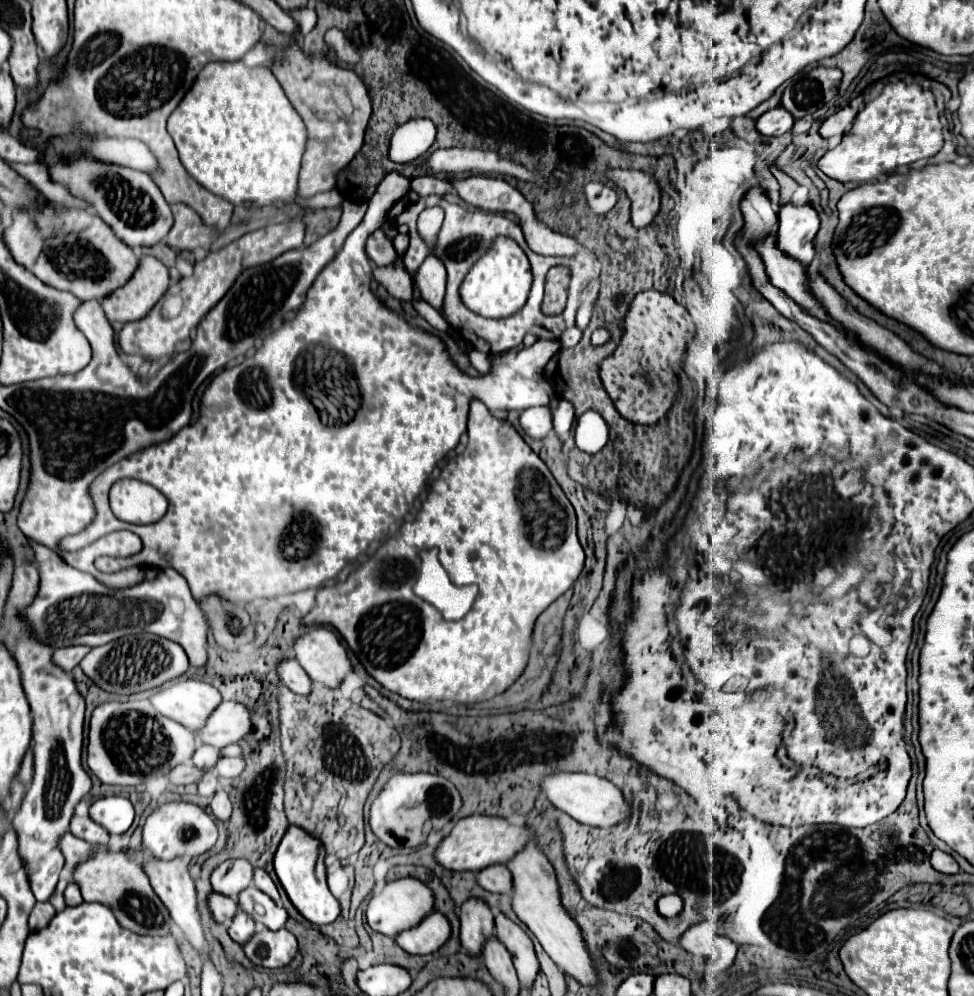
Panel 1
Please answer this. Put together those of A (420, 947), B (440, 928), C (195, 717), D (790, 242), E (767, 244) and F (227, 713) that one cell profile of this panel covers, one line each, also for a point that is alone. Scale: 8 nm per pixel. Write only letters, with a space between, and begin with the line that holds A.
A B
C
D
E
F

